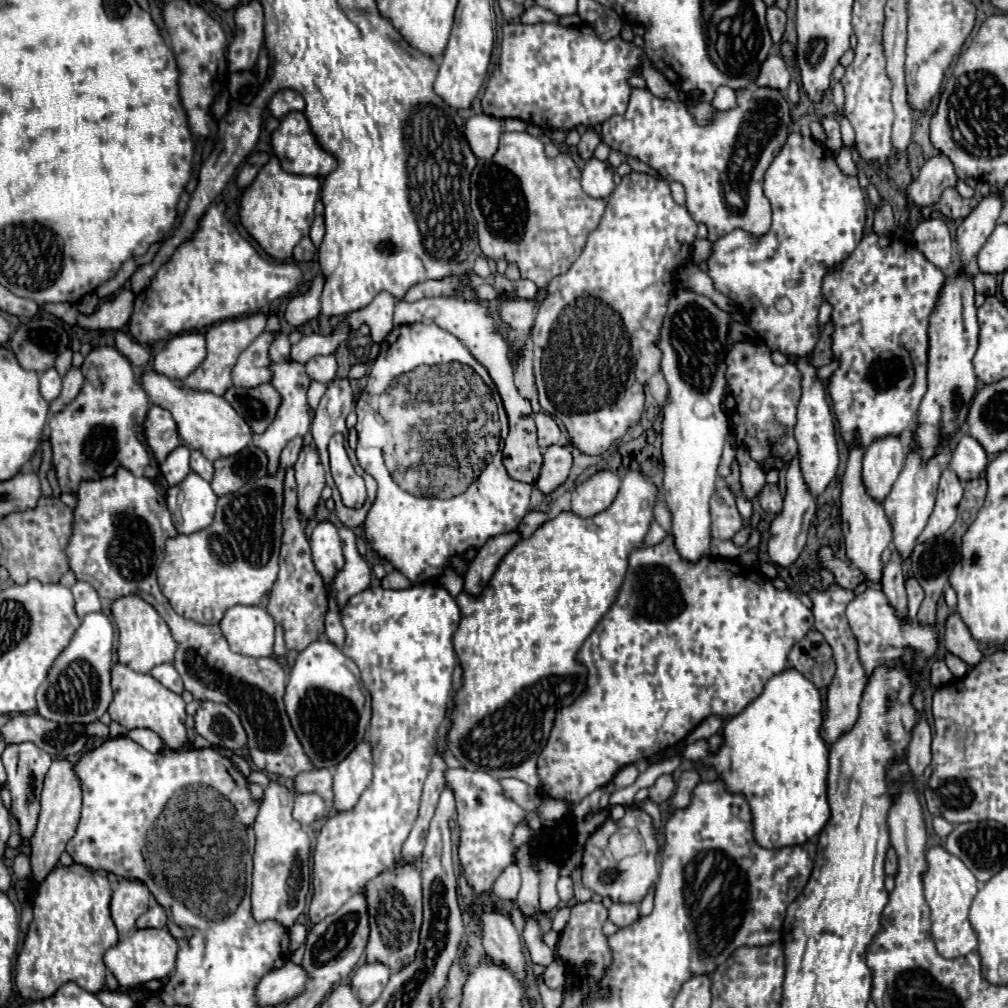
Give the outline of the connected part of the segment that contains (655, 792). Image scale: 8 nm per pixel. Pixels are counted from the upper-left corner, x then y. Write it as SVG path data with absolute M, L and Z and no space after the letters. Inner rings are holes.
M662 775L658 777L658 781L650 787L650 799L654 803L662 803L666 799L670 799L674 795L674 789L676 789L676 783L672 779L672 775Z

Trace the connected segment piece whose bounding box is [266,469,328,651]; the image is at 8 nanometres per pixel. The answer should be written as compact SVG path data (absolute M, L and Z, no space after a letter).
M288 469L284 481L284 509L282 509L282 551L280 551L280 573L270 591L266 611L276 619L284 629L284 641L288 649L302 651L312 641L324 637L324 617L328 611L328 591L320 573L316 571L310 555L310 543L304 533L304 519L298 513L298 497L296 497L296 481L294 469Z

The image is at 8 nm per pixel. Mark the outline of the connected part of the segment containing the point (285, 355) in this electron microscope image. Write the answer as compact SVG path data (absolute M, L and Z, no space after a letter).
M280 333L276 337L276 341L270 345L270 357L274 363L280 363L280 361L290 361L290 341L284 333Z

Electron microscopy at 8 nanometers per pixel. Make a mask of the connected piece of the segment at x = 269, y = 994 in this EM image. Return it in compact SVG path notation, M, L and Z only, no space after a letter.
M286 961L280 969L274 969L262 977L256 989L258 1005L264 1007L264 1005L280 1005L284 1001L290 1001L304 991L306 981L308 981L306 969L302 965Z

